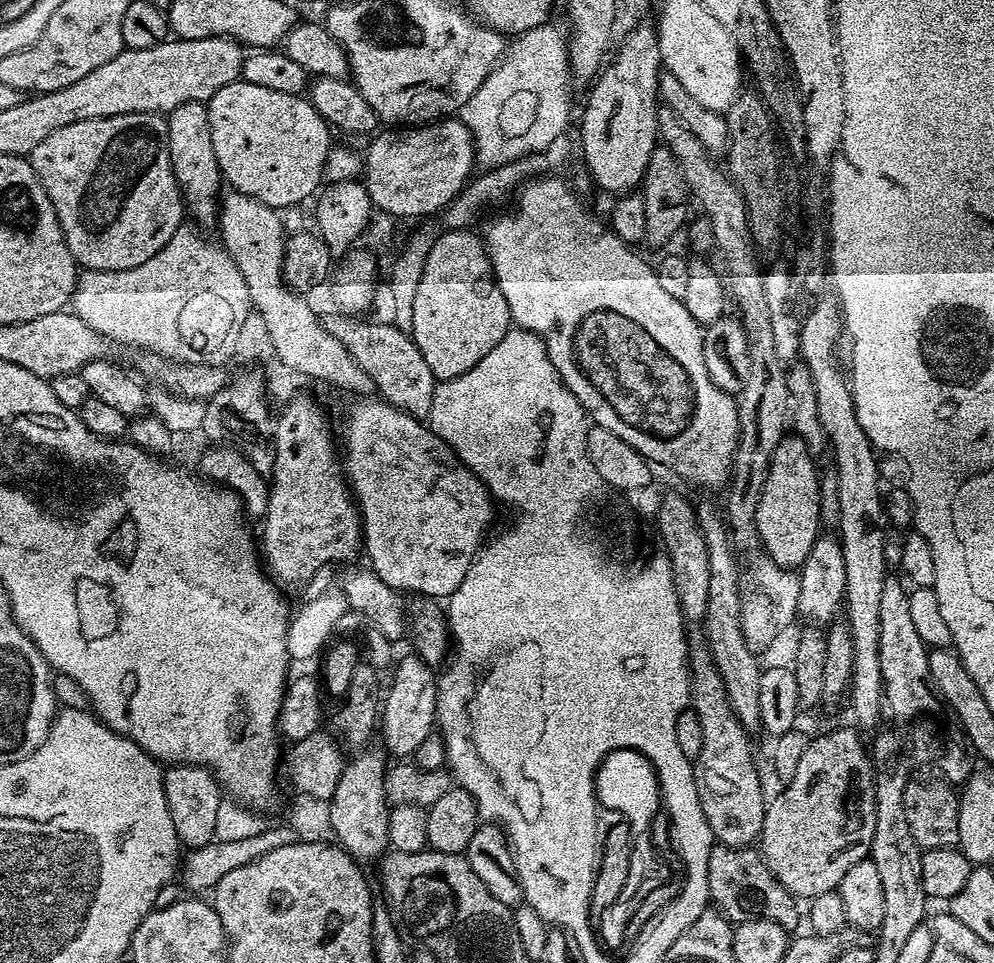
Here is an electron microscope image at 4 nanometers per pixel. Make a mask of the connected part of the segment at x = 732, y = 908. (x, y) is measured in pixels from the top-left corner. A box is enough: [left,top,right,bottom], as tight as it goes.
[706,843,802,934]

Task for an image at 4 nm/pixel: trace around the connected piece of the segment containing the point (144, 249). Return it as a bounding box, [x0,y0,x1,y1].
[30,112,186,272]

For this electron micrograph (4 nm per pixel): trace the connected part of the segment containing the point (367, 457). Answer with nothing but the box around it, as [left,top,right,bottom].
[342,398,494,598]

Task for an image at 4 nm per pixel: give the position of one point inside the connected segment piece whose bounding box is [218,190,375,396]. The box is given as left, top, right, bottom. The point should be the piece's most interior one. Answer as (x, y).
(251, 232)

